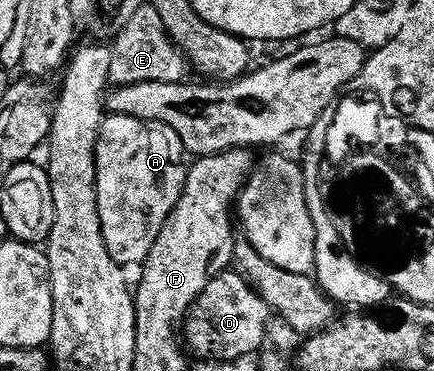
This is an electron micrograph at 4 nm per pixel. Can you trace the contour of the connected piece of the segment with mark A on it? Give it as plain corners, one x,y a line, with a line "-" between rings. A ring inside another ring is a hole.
109,115
101,122
95,167
99,223
103,227
107,251
119,266
140,266
147,255
151,255
151,247
155,247
155,239
159,239
159,231
163,231
167,219
181,198
187,172
187,154
183,139
179,139
179,135
175,135
175,131
171,131
171,127
166,125
140,121
137,117

